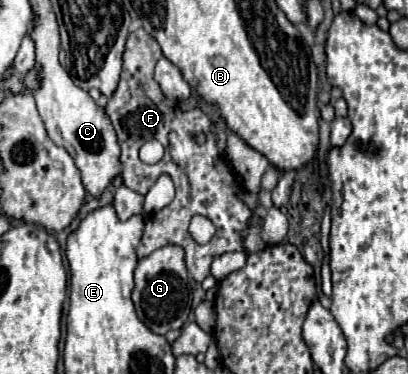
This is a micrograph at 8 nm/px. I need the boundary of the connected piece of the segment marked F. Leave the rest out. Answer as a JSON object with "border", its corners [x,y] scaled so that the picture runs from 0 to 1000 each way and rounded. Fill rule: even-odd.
{"border":[[[350,75],[321,86],[301,144],[297,214],[267,278],[257,283],[257,299],[267,305],[287,348],[287,369],[297,385],[297,433],[301,433],[297,476],[311,503],[355,519],[395,465],[414,465],[429,497],[439,487],[453,492],[458,508],[453,524],[429,524],[414,551],[390,561],[385,572],[370,572],[355,588],[355,615],[336,658],[336,690],[360,690],[375,668],[390,668],[395,658],[414,658],[414,652],[444,658],[453,668],[453,706],[463,738],[483,754],[498,754],[512,738],[517,701],[532,684],[551,674],[596,668],[591,620],[605,610],[605,594],[620,578],[620,567],[605,556],[600,540],[581,529],[591,492],[581,492],[576,465],[566,460],[551,422],[532,401],[532,380],[517,353],[512,316],[493,299],[493,289],[473,289],[468,299],[444,299],[419,267],[400,257],[390,225],[375,214],[375,182],[395,150],[400,144],[385,107],[365,96]],[[360,374],[390,374],[404,390],[404,417],[385,439],[355,439],[341,422],[341,396]],[[478,572],[512,583],[532,610],[527,631],[507,652],[478,652],[478,642],[458,615],[463,588]]]}

